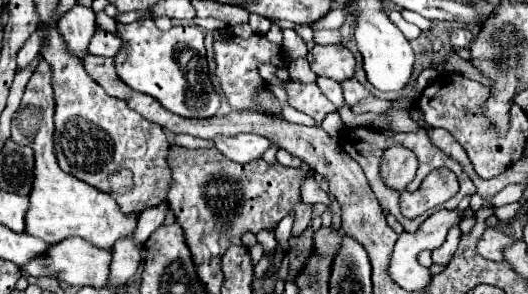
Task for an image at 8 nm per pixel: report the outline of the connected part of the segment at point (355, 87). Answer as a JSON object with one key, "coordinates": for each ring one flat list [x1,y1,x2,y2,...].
{"coordinates":[[347,79,345,83,341,83,341,89,343,89,343,99,347,101,347,105,355,105,359,99,369,95,369,91,357,79]]}

